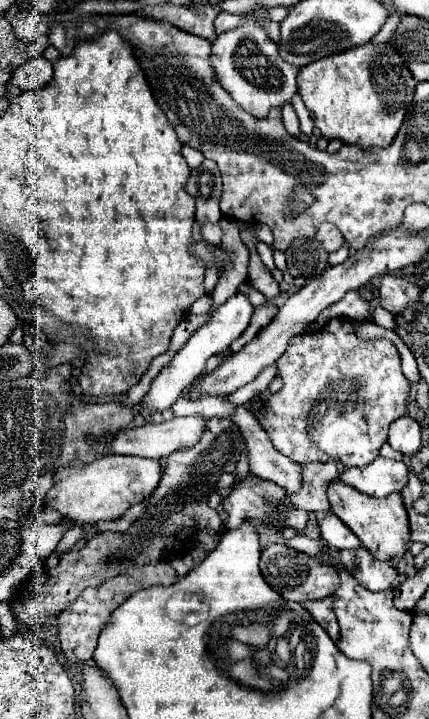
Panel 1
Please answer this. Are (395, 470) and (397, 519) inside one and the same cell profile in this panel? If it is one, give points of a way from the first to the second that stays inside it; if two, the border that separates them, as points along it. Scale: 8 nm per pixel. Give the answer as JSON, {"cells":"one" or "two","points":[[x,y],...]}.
{"cells":"two","points":[[337,480],[341,484],[349,485],[357,489],[357,492],[373,498],[384,498],[389,497],[392,493],[401,493]]}

